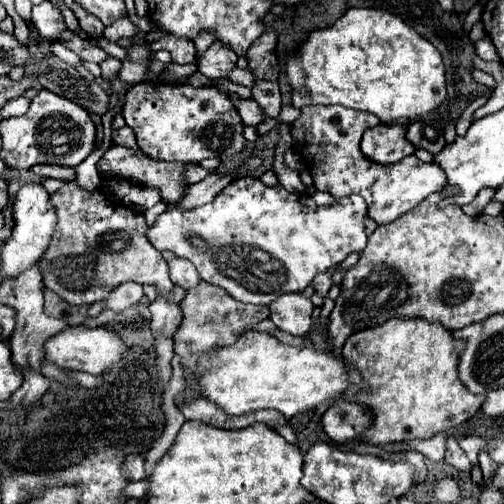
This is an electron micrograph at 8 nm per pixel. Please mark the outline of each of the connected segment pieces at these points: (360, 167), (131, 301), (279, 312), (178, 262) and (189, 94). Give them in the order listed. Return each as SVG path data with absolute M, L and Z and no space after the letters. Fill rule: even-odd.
M304 106L298 120L290 126L292 146L308 160L314 186L334 198L358 194L366 200L367 214L376 224L388 224L418 206L426 196L440 192L446 186L446 174L438 164L426 164L416 156L396 164L378 164L368 160L360 150L360 138L366 128L380 124L374 114L342 108L342 106ZM406 174L406 180L402 178Z
M126 282L126 284L120 284L118 288L114 288L114 292L110 292L110 296L104 300L106 304L106 310L112 310L112 312L122 312L130 306L134 306L136 302L140 302L142 298L142 286L136 284L136 282Z
M282 294L268 308L270 308L270 320L276 324L276 328L292 336L308 334L312 326L314 304L304 294Z
M174 256L174 258L168 262L168 266L170 266L170 280L172 280L176 286L180 286L180 288L184 288L184 290L190 290L192 286L198 284L200 276L198 276L194 264L190 264L190 260Z
M158 80L134 84L126 94L124 104L124 120L134 130L138 138L138 146L144 154L154 160L164 162L194 162L198 164L204 158L220 158L226 160L230 156L240 154L246 148L244 124L228 96L216 88L194 88L190 84L166 84Z

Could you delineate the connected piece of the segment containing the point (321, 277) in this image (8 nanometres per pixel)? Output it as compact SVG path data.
M324 272L324 274L318 274L314 280L312 280L312 286L316 290L316 294L320 296L326 296L330 286L332 286L332 274L330 272Z

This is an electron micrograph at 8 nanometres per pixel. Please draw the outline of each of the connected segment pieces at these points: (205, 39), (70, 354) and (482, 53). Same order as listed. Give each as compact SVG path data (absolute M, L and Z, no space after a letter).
M200 34L196 40L194 40L194 46L196 46L196 56L202 56L202 52L206 52L214 42L214 34Z
M68 326L66 330L48 338L44 350L50 362L68 370L82 370L94 376L106 374L112 368L112 364L116 364L118 360L122 360L122 356L126 356L126 346L120 334L106 328L86 328L86 326Z
M488 36L480 38L474 46L476 46L476 54L478 54L482 60L496 60L496 58L498 58L496 48L494 48L494 44L490 44L490 38L488 38Z

